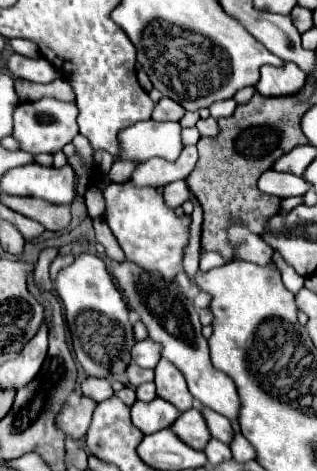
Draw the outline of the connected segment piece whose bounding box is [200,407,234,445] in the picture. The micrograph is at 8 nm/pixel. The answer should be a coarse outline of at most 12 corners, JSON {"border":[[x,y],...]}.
{"border":[[200,407],[212,437],[230,445],[230,421],[212,409]]}

